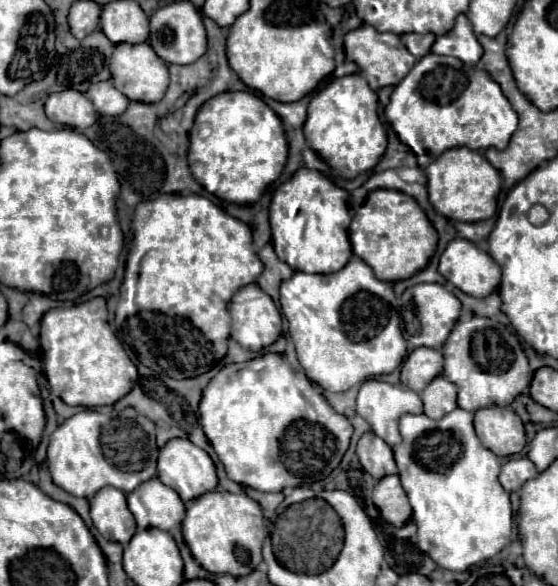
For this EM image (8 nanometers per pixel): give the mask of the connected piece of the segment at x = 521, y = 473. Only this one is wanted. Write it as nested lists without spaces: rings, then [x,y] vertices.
[[[513,458],[501,466],[499,482],[507,492],[517,492],[527,480],[535,478],[537,470],[529,458]]]

